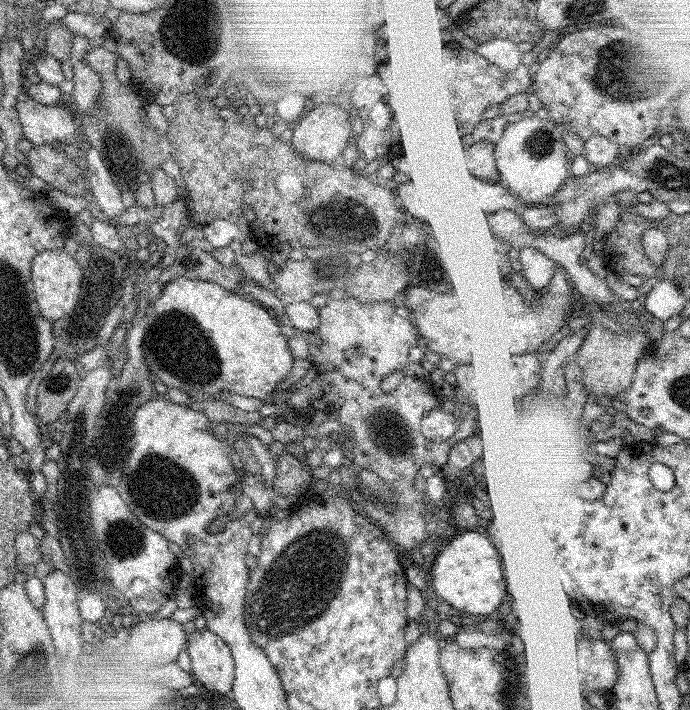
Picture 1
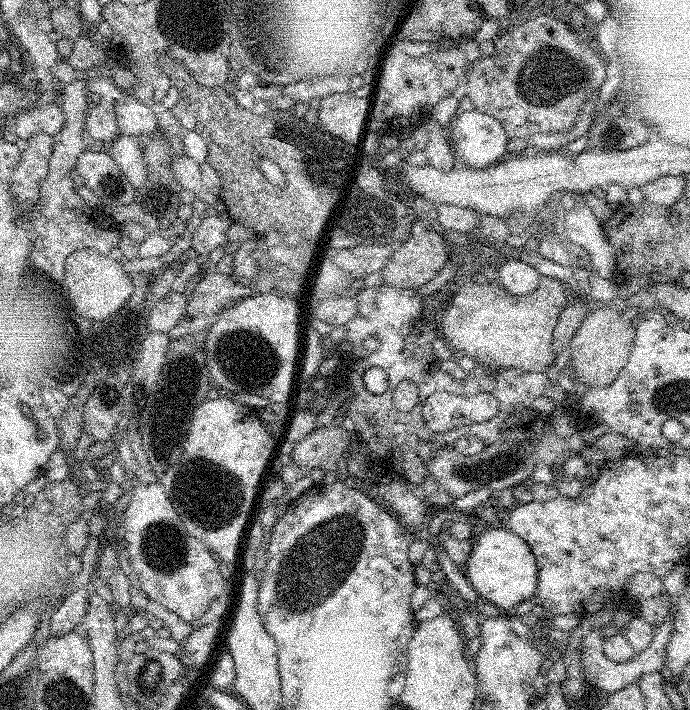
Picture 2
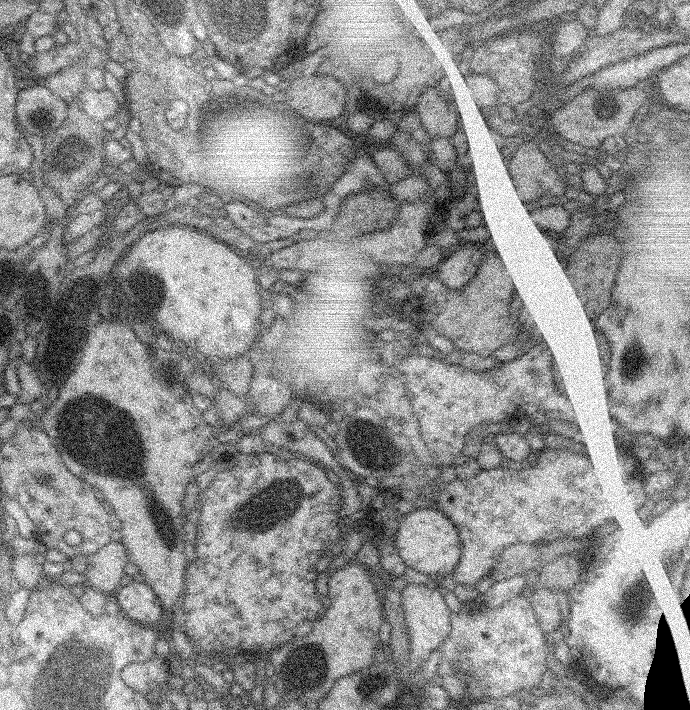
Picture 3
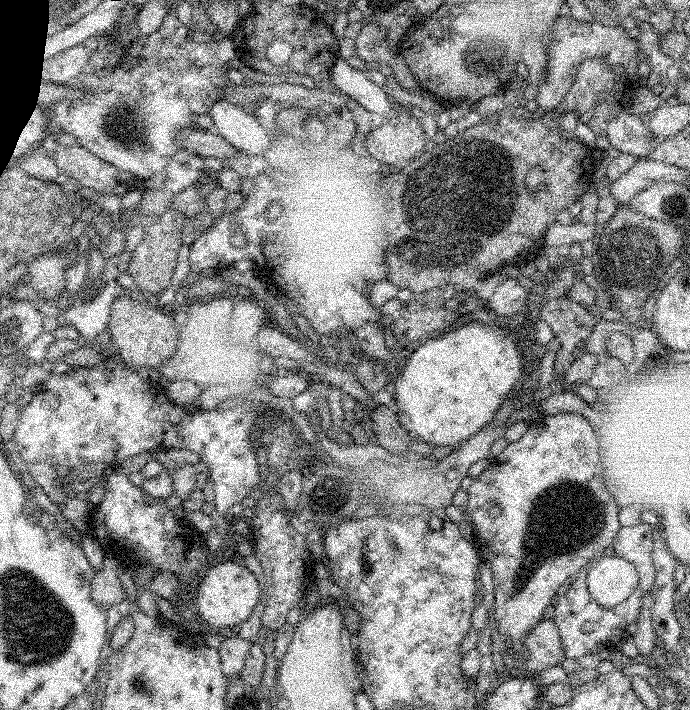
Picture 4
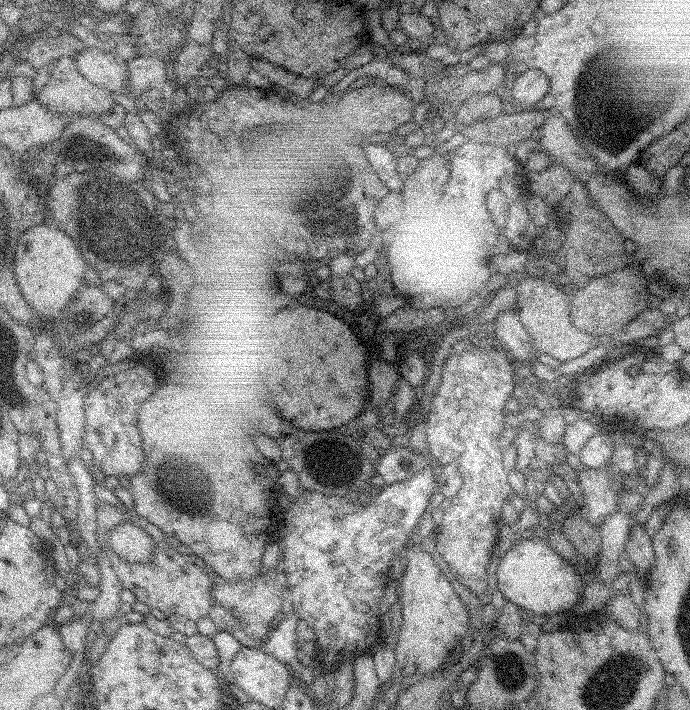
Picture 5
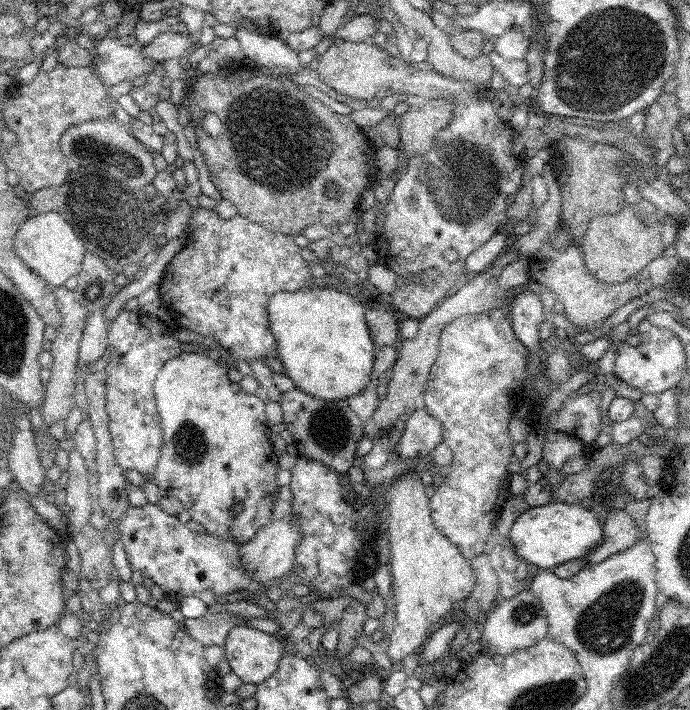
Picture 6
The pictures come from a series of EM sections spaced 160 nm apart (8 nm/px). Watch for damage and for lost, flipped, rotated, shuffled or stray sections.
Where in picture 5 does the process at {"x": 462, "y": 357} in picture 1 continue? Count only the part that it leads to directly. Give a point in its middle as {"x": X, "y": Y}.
{"x": 543, "y": 309}

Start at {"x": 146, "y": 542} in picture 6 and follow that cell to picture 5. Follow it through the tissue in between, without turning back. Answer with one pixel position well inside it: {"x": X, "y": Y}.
{"x": 177, "y": 586}

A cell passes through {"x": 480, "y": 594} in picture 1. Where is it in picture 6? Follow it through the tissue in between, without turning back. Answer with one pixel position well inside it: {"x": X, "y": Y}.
{"x": 548, "y": 536}

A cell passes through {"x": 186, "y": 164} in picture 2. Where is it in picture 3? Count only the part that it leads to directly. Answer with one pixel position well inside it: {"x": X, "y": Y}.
{"x": 101, "y": 107}

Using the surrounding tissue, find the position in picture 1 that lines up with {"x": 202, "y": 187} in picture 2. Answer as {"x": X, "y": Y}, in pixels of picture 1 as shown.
{"x": 159, "y": 180}

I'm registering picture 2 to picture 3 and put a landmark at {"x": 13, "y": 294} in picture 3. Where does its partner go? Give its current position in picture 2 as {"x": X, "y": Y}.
{"x": 114, "y": 369}

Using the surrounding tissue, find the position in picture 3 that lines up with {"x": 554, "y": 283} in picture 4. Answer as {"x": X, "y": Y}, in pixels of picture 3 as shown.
{"x": 137, "y": 195}

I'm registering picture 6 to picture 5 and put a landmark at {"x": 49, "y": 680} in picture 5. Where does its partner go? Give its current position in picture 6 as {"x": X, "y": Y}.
{"x": 54, "y": 681}

